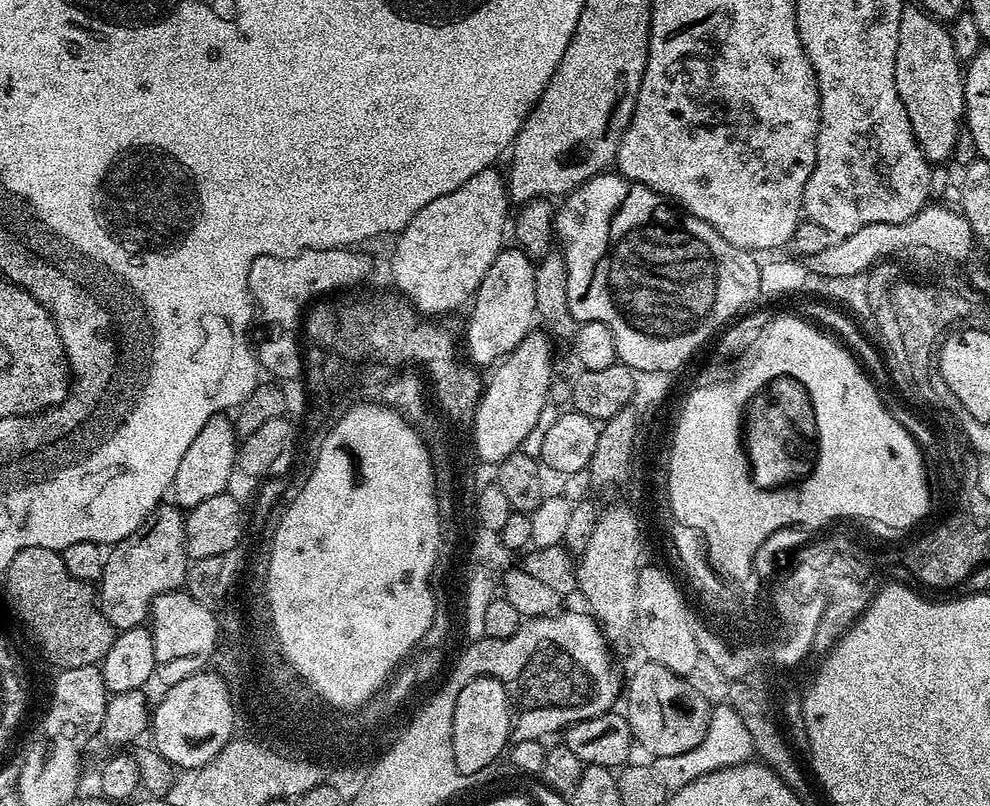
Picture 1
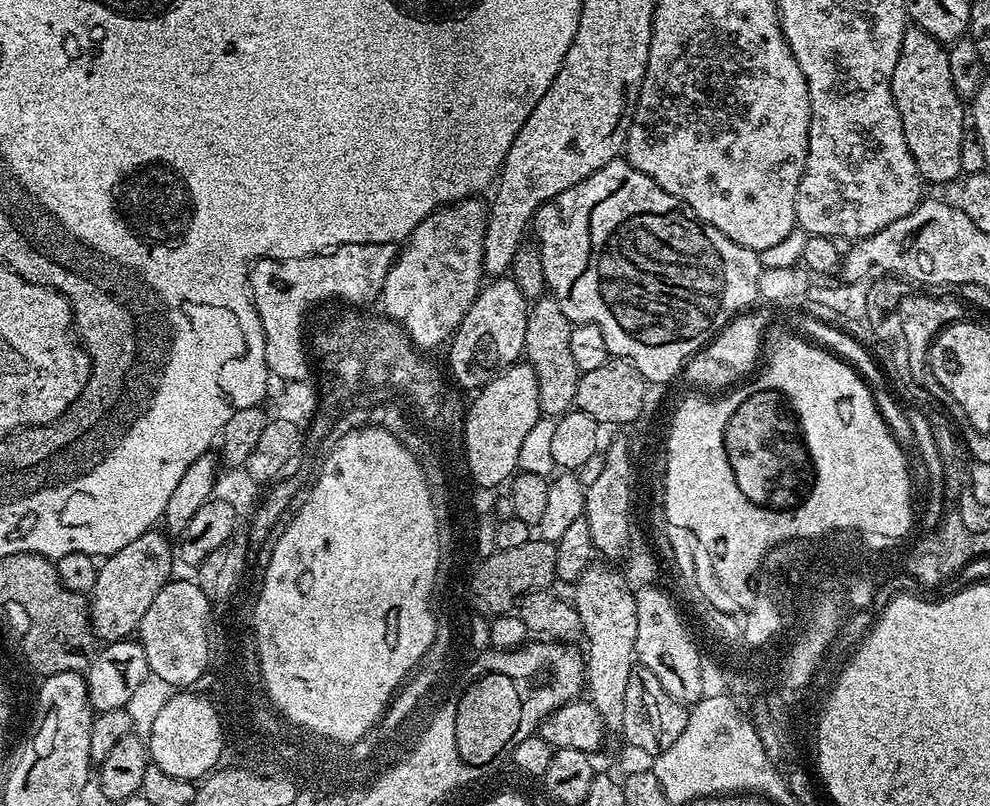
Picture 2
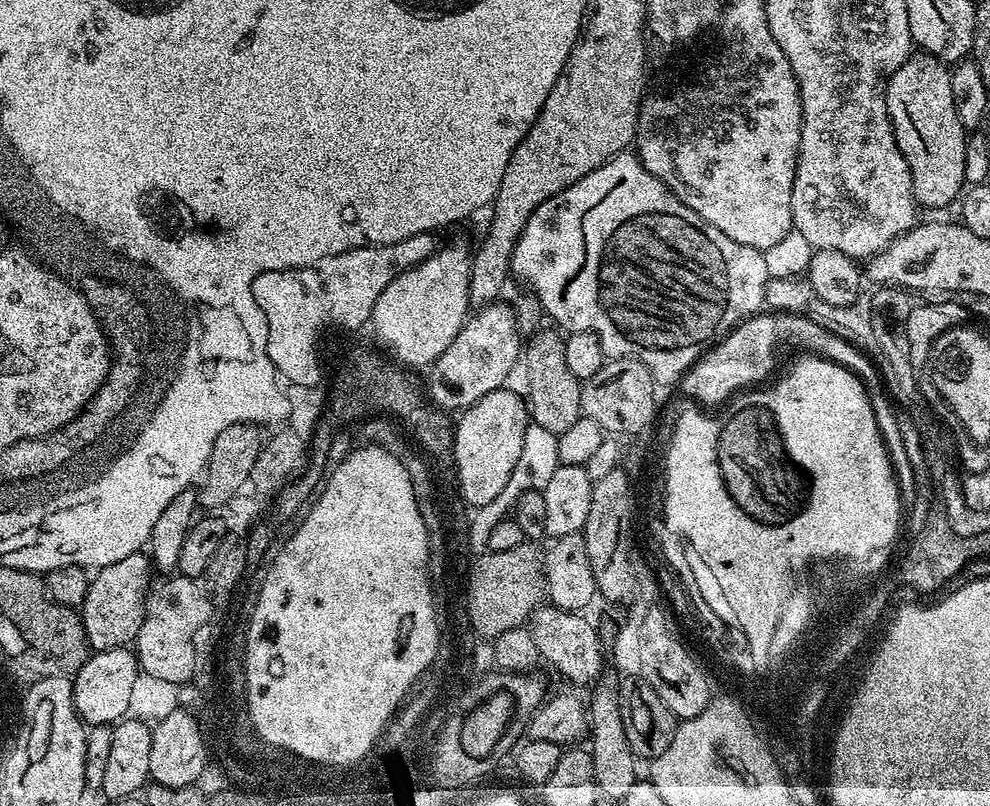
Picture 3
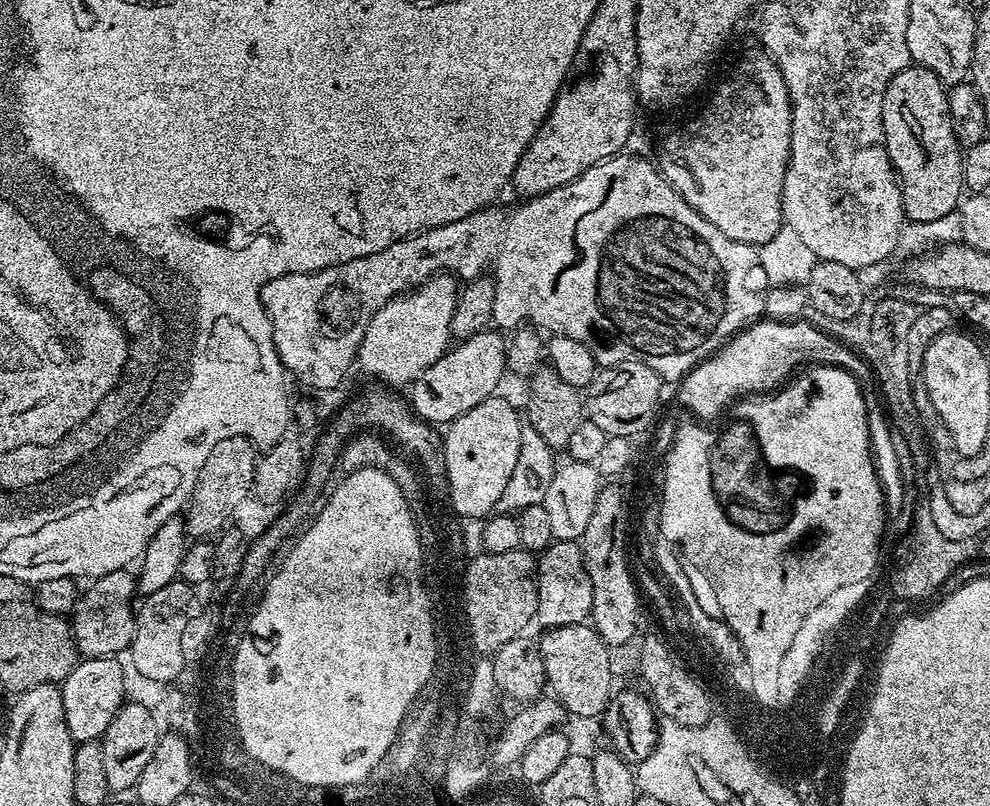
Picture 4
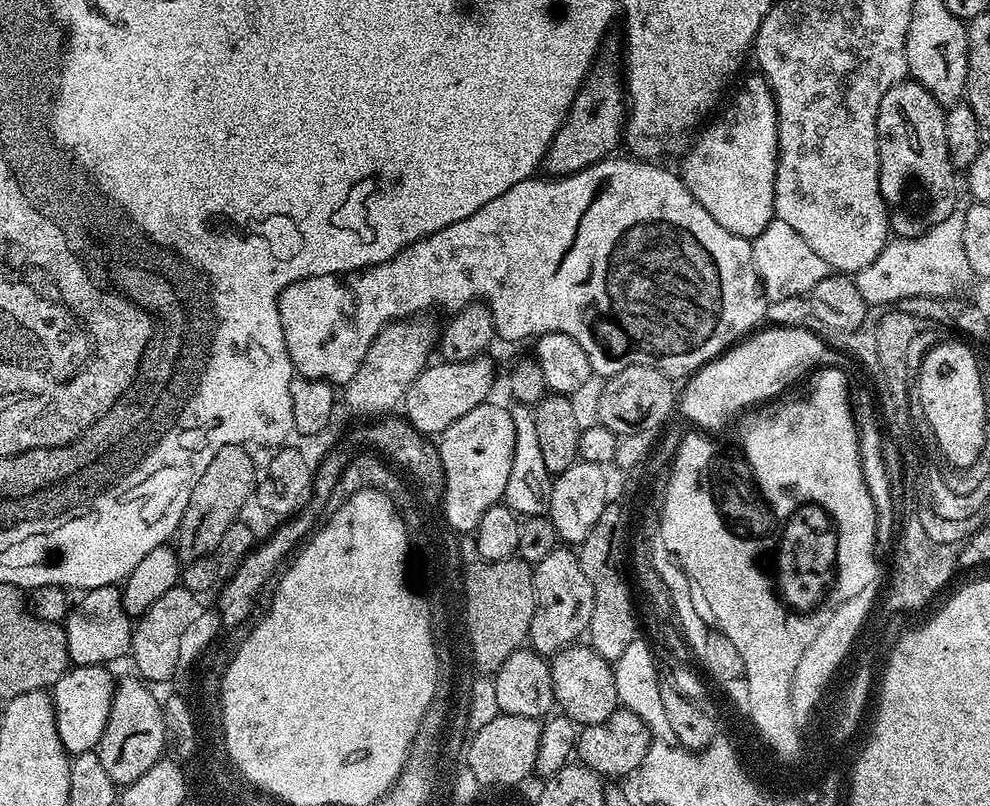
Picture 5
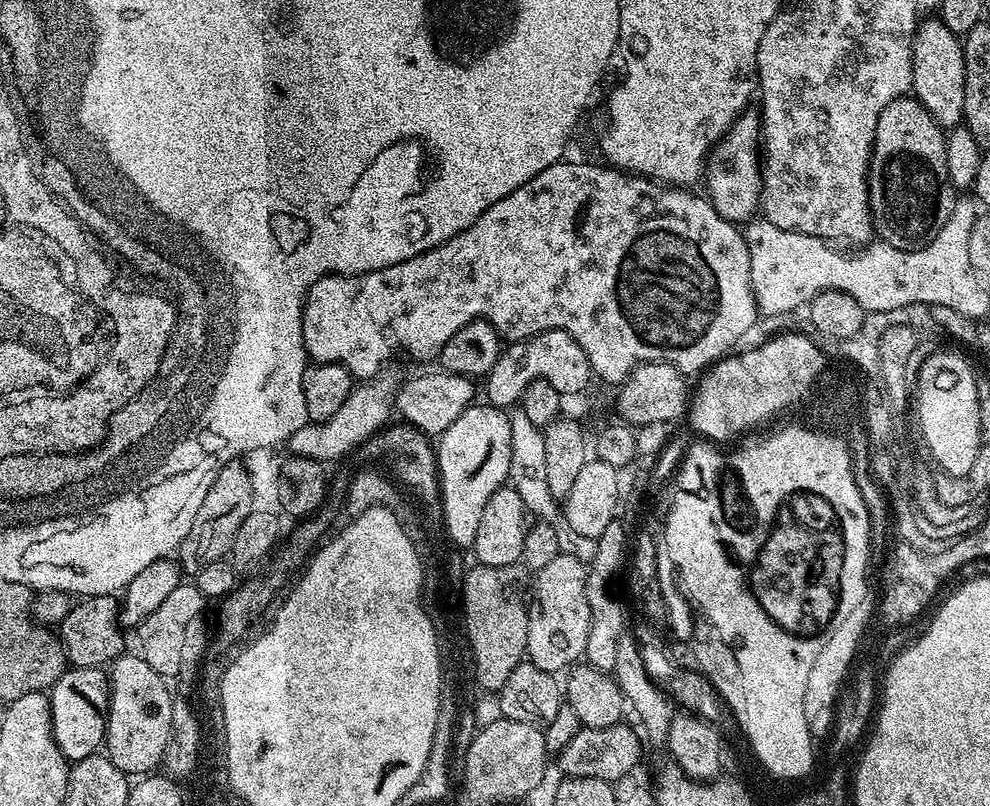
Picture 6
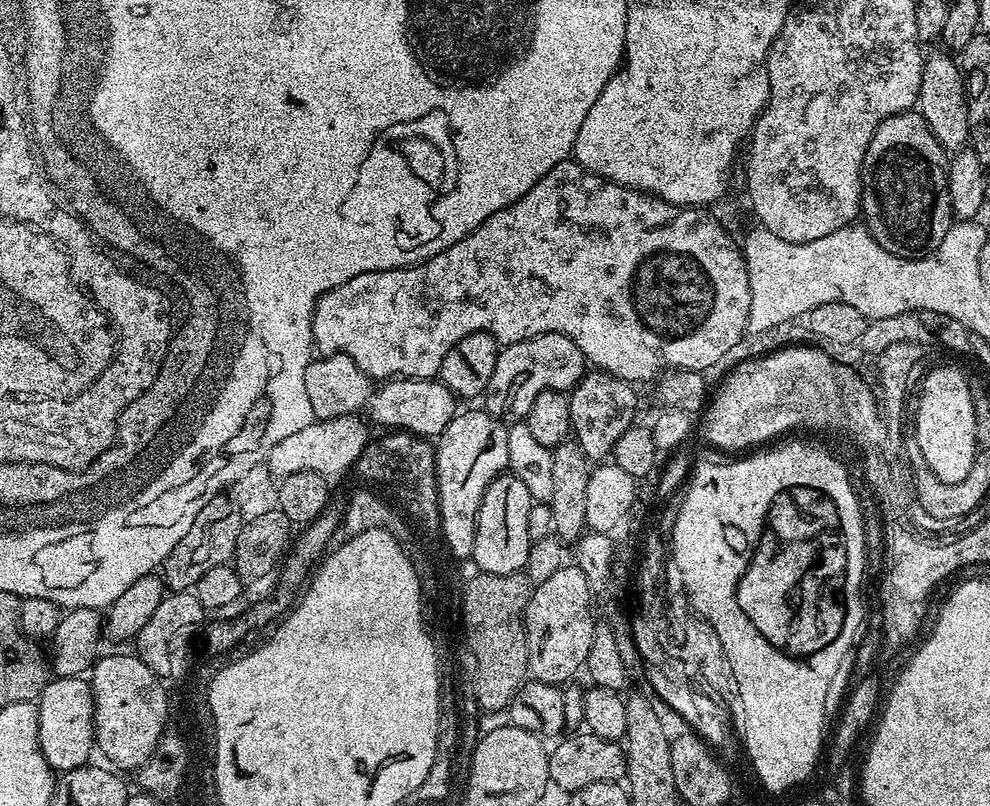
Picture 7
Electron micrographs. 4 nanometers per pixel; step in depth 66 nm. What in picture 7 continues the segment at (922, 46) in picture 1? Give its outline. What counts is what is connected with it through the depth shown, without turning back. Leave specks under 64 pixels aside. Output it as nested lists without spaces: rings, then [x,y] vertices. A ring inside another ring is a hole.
[[[919,111],[887,116],[874,130],[860,167],[863,227],[887,252],[917,260],[935,252],[954,223],[948,193],[946,149],[926,126]]]

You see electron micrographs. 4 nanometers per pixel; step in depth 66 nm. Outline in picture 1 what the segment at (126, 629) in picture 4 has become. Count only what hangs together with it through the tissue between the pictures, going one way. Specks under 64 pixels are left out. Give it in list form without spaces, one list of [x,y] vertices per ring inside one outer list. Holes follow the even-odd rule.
[[[161,502],[134,534],[111,545],[106,570],[98,582],[98,599],[113,628],[141,627],[149,619],[154,598],[177,591],[187,581],[190,559],[185,544],[185,517],[175,503]]]

